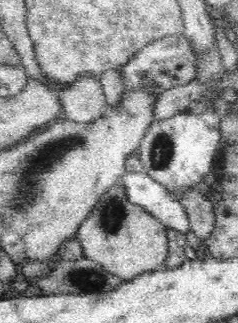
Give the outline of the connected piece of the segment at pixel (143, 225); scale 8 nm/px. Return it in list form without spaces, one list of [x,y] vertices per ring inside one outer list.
[[[121,182],[107,188],[107,192],[99,198],[91,216],[83,220],[76,238],[82,246],[87,259],[101,265],[111,274],[124,282],[133,280],[145,272],[155,272],[164,268],[168,258],[169,243],[166,235],[167,227],[142,206],[131,204]]]

